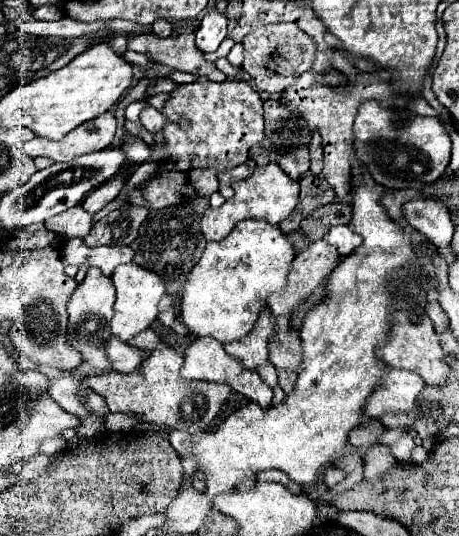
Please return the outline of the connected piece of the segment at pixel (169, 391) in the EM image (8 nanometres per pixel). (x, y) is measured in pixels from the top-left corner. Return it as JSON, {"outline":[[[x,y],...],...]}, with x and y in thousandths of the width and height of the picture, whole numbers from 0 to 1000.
{"outline":[[[346,646],[285,698],[233,694],[220,701],[185,705],[181,716],[220,735],[233,746],[242,769],[268,769],[281,776],[298,776],[316,787],[359,791],[377,802],[429,810],[442,806],[464,787],[481,754],[499,743],[503,724],[495,716],[407,709],[390,698],[394,683],[399,683],[394,660],[386,660],[373,646]]]}

